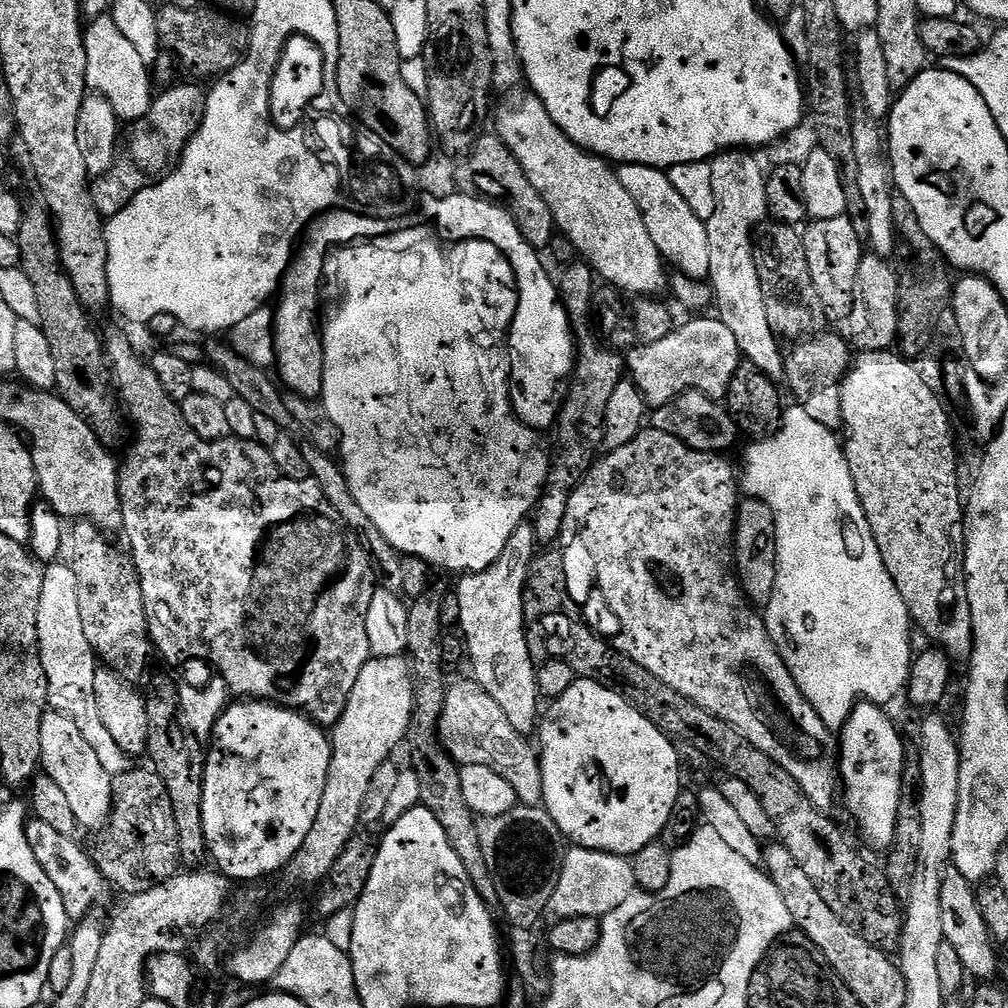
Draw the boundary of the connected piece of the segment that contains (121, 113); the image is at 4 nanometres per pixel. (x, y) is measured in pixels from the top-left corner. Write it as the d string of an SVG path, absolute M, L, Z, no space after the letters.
M110 14L95 17L91 21L92 25L84 28L84 49L86 50L86 82L89 89L95 95L104 96L106 102L110 102L110 106L114 106L114 114L117 121L131 122L142 118L150 110L154 99L154 91L152 92L153 77L150 75L149 65L142 62L142 58L134 51L134 45L126 42L122 30L118 30L114 18Z

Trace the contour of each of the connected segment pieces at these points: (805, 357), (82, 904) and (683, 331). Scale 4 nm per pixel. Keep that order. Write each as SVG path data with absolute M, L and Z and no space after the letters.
M824 332L821 336L809 335L801 339L792 349L787 349L784 357L785 381L796 395L795 403L814 422L822 422L824 428L833 430L841 427L840 423L840 384L850 367L850 345L843 335L836 332Z
M35 818L29 819L26 827L28 830L30 850L34 850L34 858L38 858L42 870L46 870L46 874L50 878L50 882L54 882L58 894L62 894L62 902L66 906L66 914L69 921L79 922L85 919L91 913L88 911L107 892L110 892L108 881L96 869L96 863L93 862L91 855L87 851L83 852L75 844L77 841L73 837L66 834L58 834L58 830L46 826L46 822Z
M692 318L689 324L673 327L662 342L636 346L627 353L626 372L637 390L644 396L649 409L671 404L683 392L700 392L717 402L728 395L728 387L742 363L738 342L719 320Z

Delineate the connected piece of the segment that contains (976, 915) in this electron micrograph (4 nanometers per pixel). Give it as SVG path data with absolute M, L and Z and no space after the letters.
M955 866L949 867L942 882L942 930L947 947L958 958L962 958L962 966L969 977L977 976L977 981L988 982L996 972L997 941L993 940L986 922L982 918L982 910L976 901L977 889L973 881L968 880Z

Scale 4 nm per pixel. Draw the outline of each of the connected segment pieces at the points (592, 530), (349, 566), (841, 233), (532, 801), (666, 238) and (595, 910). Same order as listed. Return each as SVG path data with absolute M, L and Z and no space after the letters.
M651 426L645 427L630 442L626 442L626 446L618 446L618 450L613 452L604 452L592 465L588 475L576 485L572 497L568 500L568 520L580 524L580 540L584 543L585 550L592 555L592 564L596 567L596 584L600 587L609 610L620 619L620 633L617 634L616 640L614 639L615 648L634 662L638 662L638 666L650 670L654 678L666 682L670 690L678 690L678 694L690 698L690 702L702 706L710 714L726 721L744 739L749 740L758 750L762 750L762 754L778 762L778 766L782 766L782 770L786 770L786 774L790 774L790 778L794 778L794 782L802 786L806 798L810 798L814 806L828 810L831 809L831 804L838 800L838 793L842 788L837 760L838 740L796 685L795 678L790 674L780 651L770 638L763 615L748 603L748 597L740 588L739 579L734 571L738 476L737 473L732 473L731 466L724 459L723 455L714 452L694 450L668 432Z
M112 332L112 333L110 333L110 334L109 334L109 336L106 336L106 339L105 339L105 340L104 340L104 350L105 350L105 353L106 353L106 355L107 355L107 357L108 357L108 366L109 366L109 368L111 368L111 370L112 370L112 382L113 382L113 384L115 384L115 385L116 385L116 390L117 390L117 393L118 393L118 395L119 395L119 398L120 398L120 402L121 402L121 405L122 405L122 408L123 408L123 411L124 411L124 412L125 412L125 413L126 413L126 416L127 416L127 419L128 419L128 420L129 420L129 421L130 421L130 424L131 424L131 420L130 420L130 419L132 419L132 424L133 424L133 426L134 426L134 427L136 427L136 441L134 441L134 442L133 442L133 444L132 444L132 449L130 449L130 450L129 450L129 452L128 452L128 457L126 457L126 458L125 458L125 460L124 460L124 464L123 464L123 460L122 460L122 463L121 463L121 464L120 464L120 465L119 465L119 468L118 468L118 475L119 475L119 477L120 477L120 513L121 513L121 514L122 514L122 518L123 518L123 519L124 519L124 523L123 523L123 525L122 525L122 536L125 536L125 538L126 538L126 539L128 539L128 544L129 544L129 545L128 545L128 544L127 544L127 547L128 547L128 548L129 548L129 549L130 549L130 555L131 555L131 557L132 557L132 565L133 565L133 566L135 566L135 568L136 568L136 573L137 573L137 574L138 574L138 578L139 578L139 579L140 579L140 585L141 585L141 586L142 586L142 602L143 602L143 603L144 603L144 605L145 605L145 606L146 606L146 622L147 622L147 623L148 623L148 634L149 634L149 636L151 636L151 638L152 638L152 646L153 646L153 649L155 649L155 651L156 651L156 652L157 652L157 653L158 653L158 656L161 656L161 658L162 658L162 659L164 659L164 660L165 660L165 662L166 662L166 663L168 663L168 664L184 664L184 663L186 663L186 662L187 662L187 660L209 660L209 662L210 662L210 663L212 663L212 664L213 664L213 666L214 666L214 667L216 667L216 668L217 668L217 670L218 670L218 671L220 671L220 672L217 672L217 673L218 673L218 676L219 676L219 679L222 679L222 680L225 680L225 681L226 681L226 682L227 682L227 683L228 683L228 690L229 690L229 693L232 693L232 694L235 694L235 695L236 695L236 692L237 692L237 694L238 694L238 695L240 695L240 696L237 696L237 697L240 697L240 698L255 698L255 699L257 699L257 700L266 700L266 701L269 701L269 702L275 702L275 703L277 703L277 704L283 704L283 705L285 705L285 706L287 706L287 707L289 707L289 708L291 708L291 709L293 709L293 710L295 710L295 711L297 711L297 712L302 712L302 713L304 713L304 715L305 715L305 716L307 716L307 717L308 717L308 719L309 719L309 720L313 720L313 722L315 722L315 723L316 723L316 724L319 724L319 725L321 725L321 726L335 726L335 724L337 724L337 722L338 722L338 721L340 721L340 719L341 719L341 718L342 718L342 714L343 714L343 713L344 713L344 711L345 711L345 710L346 710L346 702L347 702L347 701L348 701L348 699L349 699L349 698L350 698L350 690L354 690L354 682L358 682L358 674L362 674L362 666L366 666L366 662L367 662L367 661L368 661L368 659L369 659L369 658L370 658L370 657L371 657L371 656L372 656L372 651L371 651L371 650L370 650L370 638L366 638L366 610L370 610L370 598L374 598L374 594L375 594L375 593L376 593L376 590L377 590L377 587L378 587L378 576L377 576L377 573L376 573L376 572L375 572L375 571L373 571L373 570L372 570L372 568L371 568L371 562L370 562L370 560L369 560L369 556L368 556L368 554L367 554L367 553L365 553L365 552L364 552L364 550L363 550L363 548L362 548L362 546L361 546L361 545L360 545L360 542L359 542L359 538L358 538L358 537L355 537L355 536L354 536L354 534L353 534L353 533L352 533L352 532L351 532L351 531L350 531L350 530L349 530L349 529L348 529L348 527L347 527L347 525L346 525L346 524L345 524L345 523L344 523L344 521L342 521L342 520L340 520L340 518L339 518L339 514L338 514L338 511L337 511L337 510L334 510L334 507L332 507L332 505L331 505L331 504L330 504L330 502L328 502L328 501L327 501L327 498L325 498L325 496L324 496L324 492L323 492L323 490L322 490L322 488L320 488L320 487L319 487L319 485L317 485L317 484L316 484L316 482L315 482L315 481L314 481L314 480L313 480L313 479L311 479L311 478L309 478L309 479L306 479L306 480L291 480L291 479L290 479L290 478L286 478L286 477L285 477L285 476L282 476L282 475L280 475L280 473L279 473L279 472L277 472L277 470L276 470L276 467L275 467L275 466L274 466L274 458L273 458L273 457L272 457L272 453L271 453L271 451L269 451L269 449L268 449L268 448L267 448L267 447L265 447L265 445L262 445L262 444L257 444L257 443L256 443L256 441L255 441L255 440L237 440L237 439L235 439L235 438L229 438L229 439L226 439L226 440L203 440L203 439L202 439L202 438L198 438L198 434L194 434L194 430L190 430L190 426L186 426L186 418L182 418L182 410L181 410L181 409L180 409L180 405L179 405L179 403L177 403L177 401L174 401L174 400L172 400L172 399L171 399L171 398L170 398L170 394L166 394L166 390L162 390L162 382L158 382L158 378L157 378L157 377L156 377L156 375L155 375L155 374L154 374L154 370L153 370L153 369L152 369L152 366L151 366L151 363L149 363L149 361L148 361L148 360L147 360L147 359L145 359L145 357L144 357L144 360L143 360L143 358L142 358L142 357L140 357L140 356L139 356L139 354L138 354L138 353L136 353L136 348L135 348L135 346L134 346L134 345L132 345L132 344L131 344L131 342L130 342L130 341L128 341L128 340L127 340L127 338L126 338L126 337L124 337L124 336L123 336L123 334L122 334L122 333L120 333L120 332Z
M842 215L838 218L812 220L803 229L802 235L806 250L806 262L810 266L814 290L818 290L818 298L824 307L824 320L828 322L830 320L847 321L852 305L854 278L858 274L862 255L862 243L854 234L851 218Z
M467 679L461 684L453 683L444 699L439 730L441 746L448 757L461 766L486 766L494 770L494 774L501 776L514 790L521 805L539 805L544 791L540 758L533 741L510 726L510 718L502 714L502 706L486 694L484 687L475 679Z
M622 164L615 169L615 174L618 182L622 182L626 194L634 198L638 210L643 212L646 230L650 230L650 238L654 238L654 246L658 246L665 261L671 267L673 264L675 271L681 276L707 281L710 274L707 226L705 221L698 219L694 210L690 210L690 206L686 206L682 194L674 190L667 171L641 164Z
M572 846L564 853L558 890L554 890L554 898L550 898L548 912L560 920L575 916L603 918L618 910L618 906L622 906L622 902L626 902L637 888L633 861L629 857Z

